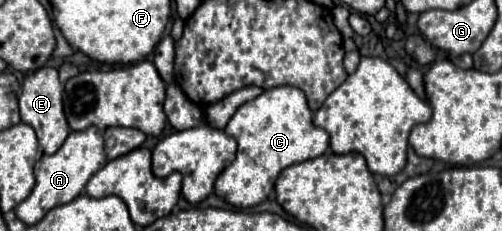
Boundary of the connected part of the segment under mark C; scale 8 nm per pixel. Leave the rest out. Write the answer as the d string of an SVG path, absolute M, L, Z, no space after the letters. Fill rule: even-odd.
M277 86L237 108L225 132L239 144L237 158L219 174L215 194L237 208L257 206L273 192L279 172L291 164L321 156L329 148L329 134L313 124L313 112L307 106L303 90L295 86Z

